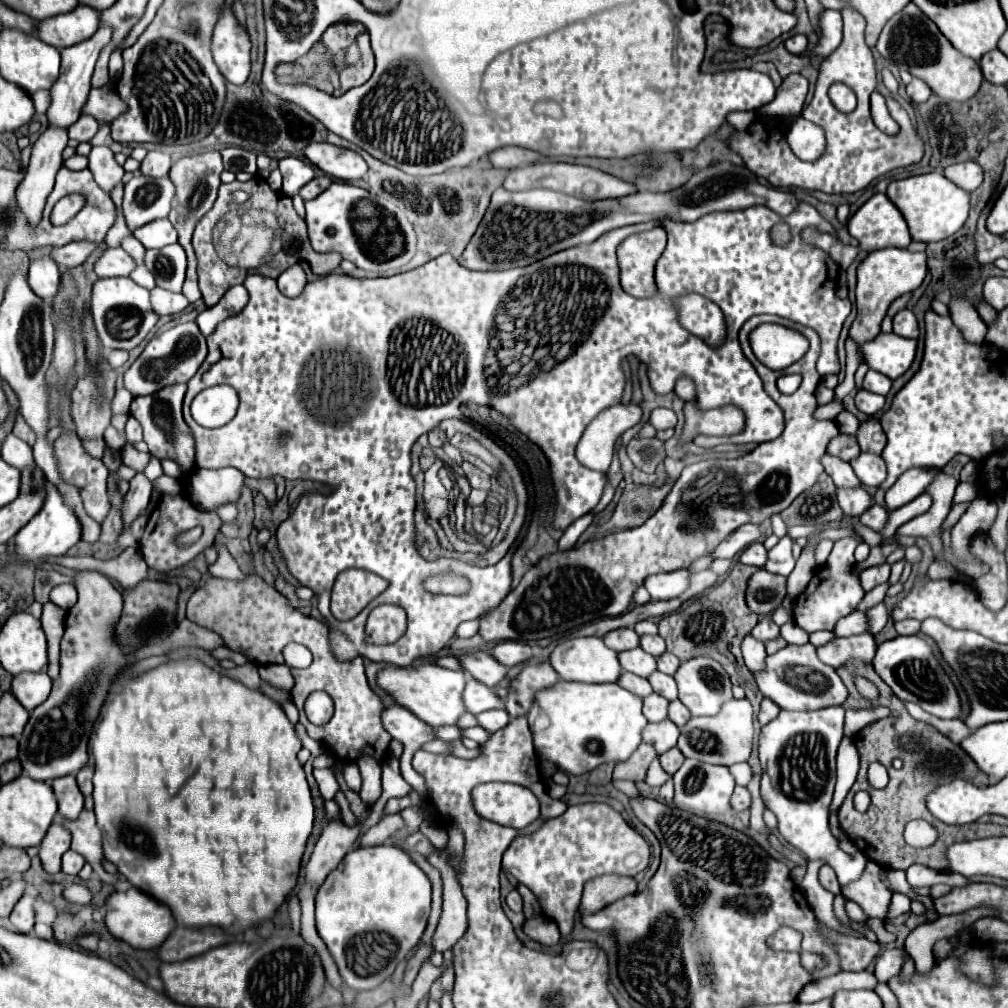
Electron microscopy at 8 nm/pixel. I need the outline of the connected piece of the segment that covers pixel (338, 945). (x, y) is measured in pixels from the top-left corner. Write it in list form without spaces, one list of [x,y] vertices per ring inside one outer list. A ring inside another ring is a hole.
[[[394,845],[358,847],[326,877],[316,895],[316,929],[334,957],[346,985],[356,991],[374,989],[390,979],[396,965],[420,941],[430,915],[430,881],[406,851]]]

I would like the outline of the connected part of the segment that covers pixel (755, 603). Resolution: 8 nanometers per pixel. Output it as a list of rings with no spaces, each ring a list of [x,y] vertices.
[[[758,569],[746,587],[746,605],[758,615],[772,613],[786,597],[786,579],[772,575],[766,569]]]

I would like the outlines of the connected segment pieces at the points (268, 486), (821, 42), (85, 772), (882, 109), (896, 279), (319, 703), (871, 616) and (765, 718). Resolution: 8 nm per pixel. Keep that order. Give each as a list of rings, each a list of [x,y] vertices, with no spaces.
[[[246,479],[246,485],[250,489],[256,489],[260,491],[264,497],[272,504],[277,502],[276,489],[274,489],[274,483],[272,479],[264,479],[264,481],[258,481],[258,479]]]
[[[824,9],[818,15],[818,25],[820,25],[820,37],[818,37],[816,53],[822,55],[822,57],[826,57],[842,41],[842,15],[840,15],[840,11]]]
[[[90,765],[90,767],[80,769],[80,771],[78,771],[78,775],[76,775],[78,787],[80,787],[80,791],[82,791],[86,797],[88,797],[88,795],[92,795],[92,773],[94,773],[94,767]]]
[[[872,95],[870,105],[872,105],[872,121],[874,121],[874,125],[886,135],[896,135],[900,131],[900,127],[890,117],[890,113],[886,109],[886,103],[884,103],[884,97],[882,95]]]
[[[898,247],[870,251],[868,257],[858,267],[858,285],[856,285],[858,317],[850,327],[850,337],[858,345],[874,339],[880,333],[880,323],[890,303],[900,295],[918,289],[924,277],[926,277],[926,253],[910,253],[908,249],[898,249]]]
[[[316,691],[306,699],[304,711],[306,711],[306,717],[310,723],[324,725],[330,721],[330,717],[334,713],[334,705],[332,705],[332,699],[324,691]]]
[[[880,603],[866,613],[866,619],[868,619],[868,633],[876,635],[888,621],[888,609],[884,607],[884,603]]]
[[[764,699],[762,705],[760,705],[760,713],[758,713],[760,725],[766,725],[766,723],[770,723],[772,719],[776,719],[778,713],[780,713],[780,707],[774,705],[770,699]]]

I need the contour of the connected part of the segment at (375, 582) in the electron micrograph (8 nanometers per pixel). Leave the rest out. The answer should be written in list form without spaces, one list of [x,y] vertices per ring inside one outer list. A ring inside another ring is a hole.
[[[346,569],[334,583],[332,589],[332,613],[336,619],[352,619],[358,611],[362,611],[374,597],[388,587],[388,581],[362,571],[362,569]]]

